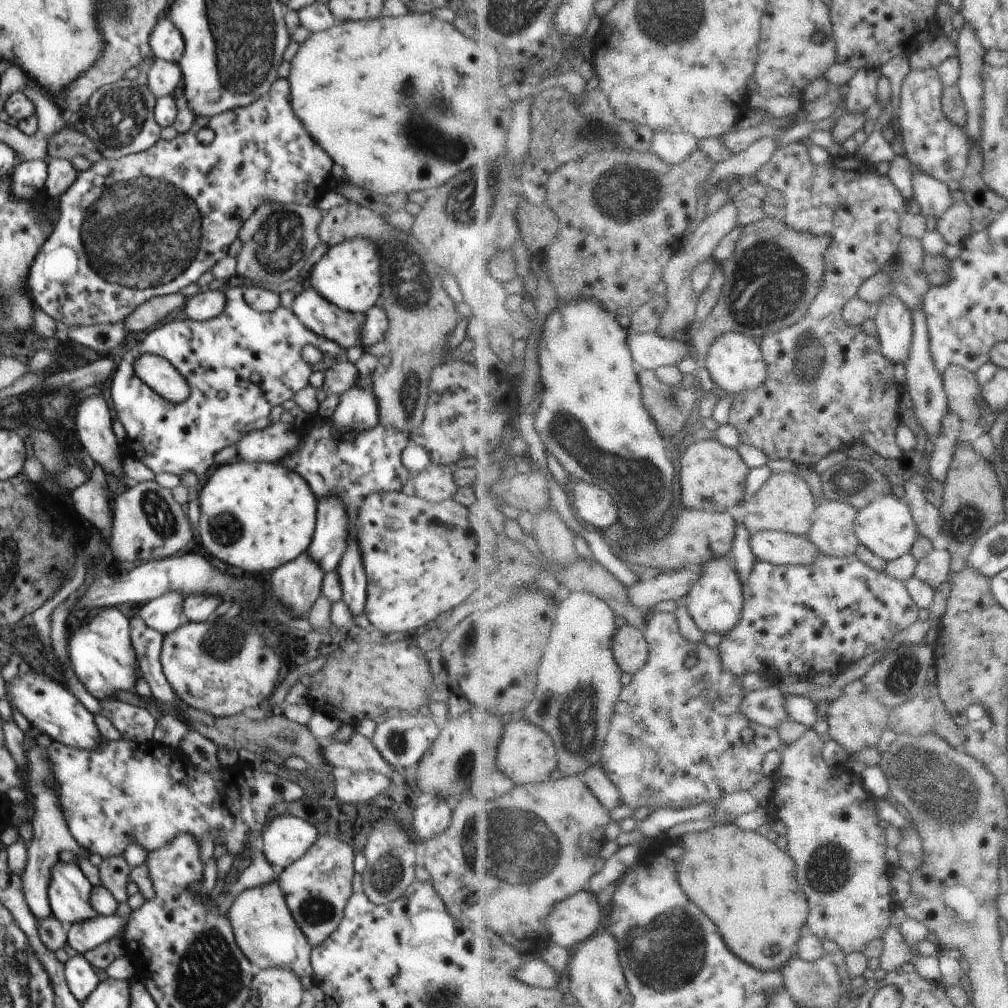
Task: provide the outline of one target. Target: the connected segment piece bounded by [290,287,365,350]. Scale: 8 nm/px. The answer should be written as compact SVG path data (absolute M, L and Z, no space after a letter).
M314 287L299 289L290 309L308 330L335 342L340 348L348 350L352 347L362 346L361 328L365 321L365 313L353 313L342 310L329 300L326 300Z

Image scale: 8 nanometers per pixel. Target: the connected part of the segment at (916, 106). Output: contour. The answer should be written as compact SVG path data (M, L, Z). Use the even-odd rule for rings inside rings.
M937 67L914 69L904 81L903 93L901 94L901 105L899 109L899 122L901 130L898 134L903 137L903 143L899 150L906 154L906 156L913 162L914 165L926 174L938 179L940 182L947 184L947 182L960 182L964 176L964 168L969 166L966 164L968 158L968 144L969 136L964 134L965 129L952 122L943 112L942 94L943 94L943 79L940 76Z

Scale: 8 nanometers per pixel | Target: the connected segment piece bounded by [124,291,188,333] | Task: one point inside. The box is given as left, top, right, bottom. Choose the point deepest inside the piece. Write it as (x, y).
(148, 316)

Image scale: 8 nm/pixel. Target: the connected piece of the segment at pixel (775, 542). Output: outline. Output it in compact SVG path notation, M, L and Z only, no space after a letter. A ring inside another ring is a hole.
M786 531L755 533L751 545L758 560L777 565L812 566L822 552L809 536Z

